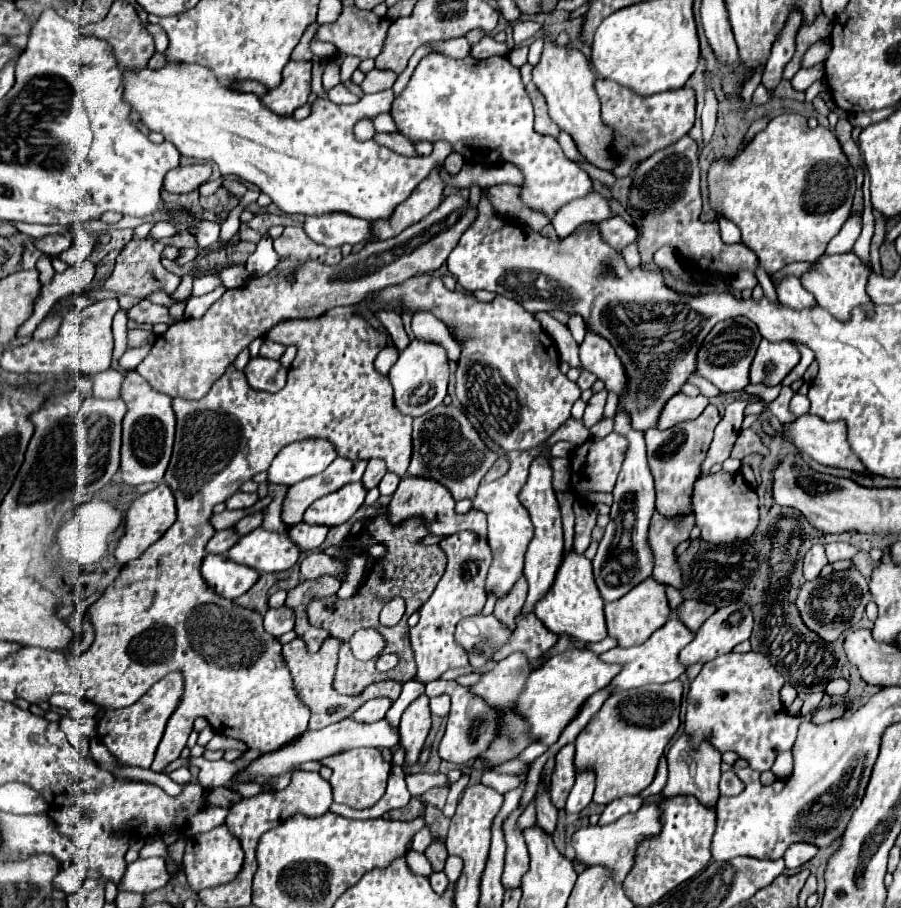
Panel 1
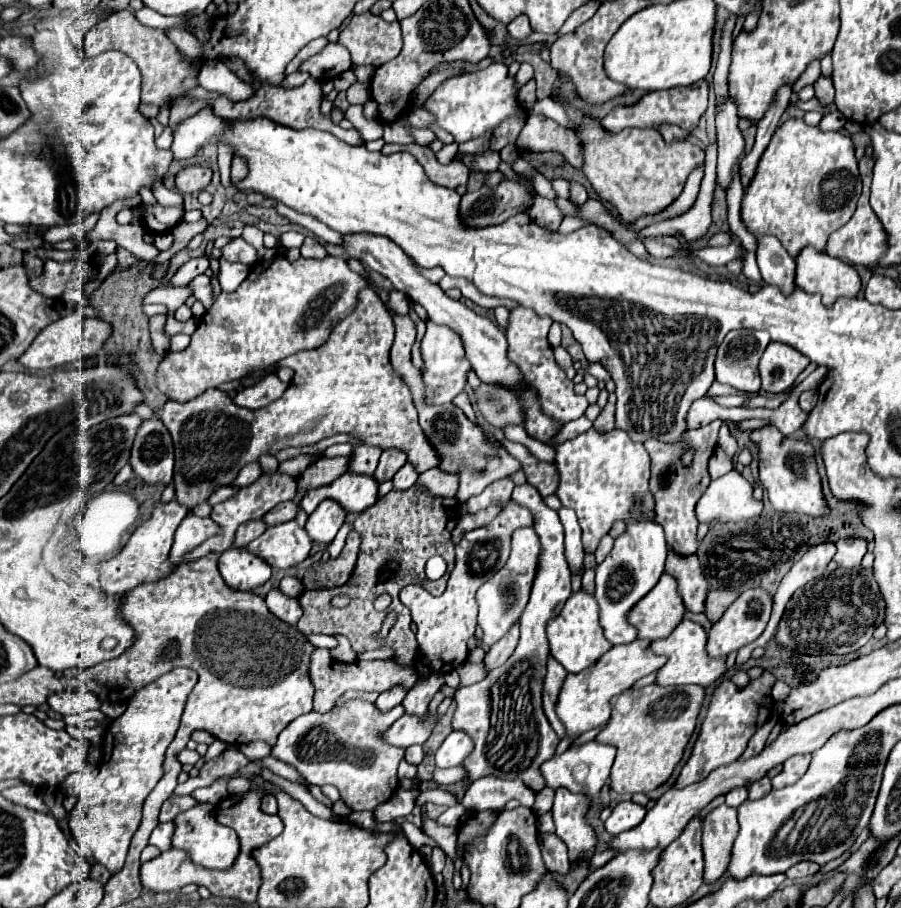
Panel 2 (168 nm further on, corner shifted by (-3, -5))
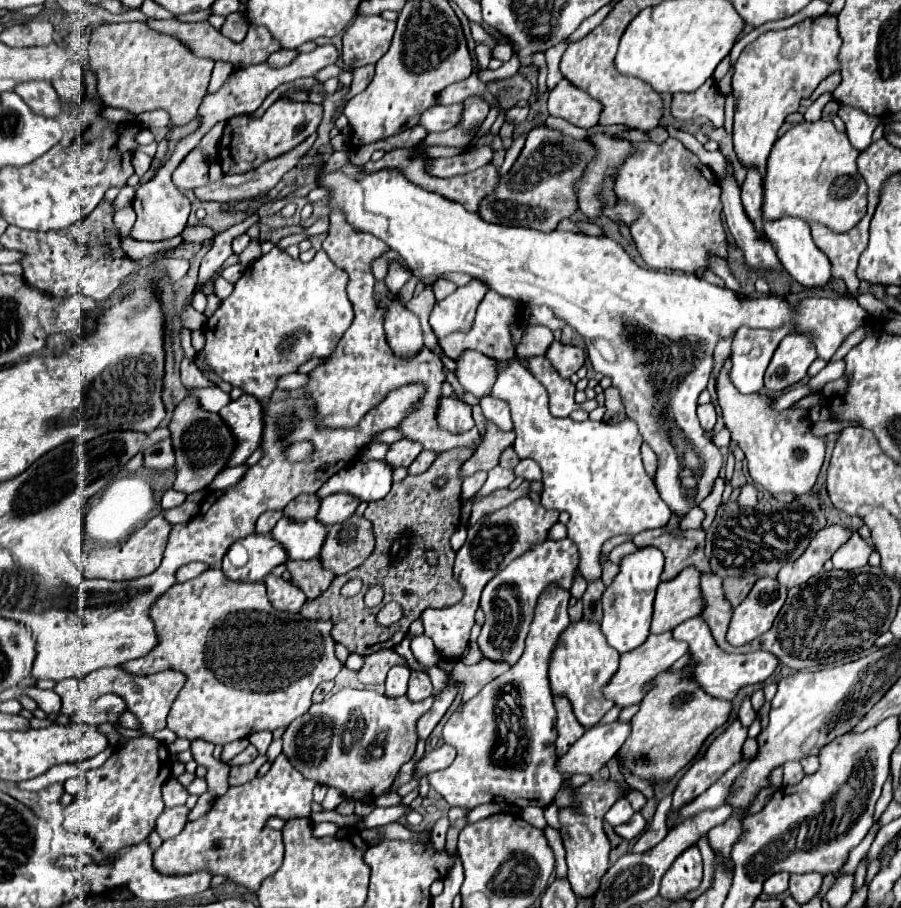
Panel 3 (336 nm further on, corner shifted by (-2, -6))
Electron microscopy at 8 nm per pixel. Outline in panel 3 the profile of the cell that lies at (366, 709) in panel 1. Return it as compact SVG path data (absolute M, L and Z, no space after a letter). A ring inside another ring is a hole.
M392 667L386 679L386 697L402 697L406 695L406 687L408 687L408 679L410 679L410 669L408 667Z

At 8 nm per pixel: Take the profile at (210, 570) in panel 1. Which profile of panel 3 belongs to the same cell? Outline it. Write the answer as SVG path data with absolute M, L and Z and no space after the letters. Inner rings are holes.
M250 535L231 545L222 561L222 571L232 581L264 581L274 567L286 561L282 547L270 535Z

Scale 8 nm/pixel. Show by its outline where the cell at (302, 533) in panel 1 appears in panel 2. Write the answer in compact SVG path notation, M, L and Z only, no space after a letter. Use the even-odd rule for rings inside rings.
M321 502L317 510L307 518L305 530L315 542L331 542L343 526L347 512L337 502Z

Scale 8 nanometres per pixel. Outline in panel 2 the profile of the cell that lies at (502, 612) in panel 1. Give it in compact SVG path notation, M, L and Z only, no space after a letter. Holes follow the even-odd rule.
M515 624L497 644L493 644L485 658L483 658L483 664L485 664L485 670L489 672L491 668L499 668L501 664L505 664L509 660L509 656L513 654L515 646L517 646L517 640L519 640L519 624Z

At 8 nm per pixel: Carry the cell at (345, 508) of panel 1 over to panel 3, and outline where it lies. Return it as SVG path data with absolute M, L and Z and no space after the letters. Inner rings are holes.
M356 461L332 475L316 497L324 499L334 493L348 493L364 503L382 499L392 487L392 469L382 461Z

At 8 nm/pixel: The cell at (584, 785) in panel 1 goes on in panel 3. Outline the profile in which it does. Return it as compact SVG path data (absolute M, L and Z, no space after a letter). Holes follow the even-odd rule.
M610 723L588 729L566 755L558 757L556 771L562 775L598 775L600 769L616 755L630 733L630 723Z

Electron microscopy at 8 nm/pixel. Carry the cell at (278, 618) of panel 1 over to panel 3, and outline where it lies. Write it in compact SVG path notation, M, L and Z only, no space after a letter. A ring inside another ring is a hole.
M268 575L266 577L266 589L268 589L268 599L274 609L278 611L288 611L288 613L298 613L302 603L306 601L306 595L294 587L292 583L284 581L282 577Z

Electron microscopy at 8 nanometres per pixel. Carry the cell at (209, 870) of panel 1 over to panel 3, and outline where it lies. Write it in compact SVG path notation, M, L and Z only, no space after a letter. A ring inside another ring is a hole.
M186 805L174 807L174 809L164 809L164 813L158 817L158 823L156 823L156 833L162 837L162 841L176 837L186 827L188 813L190 813L190 809Z

